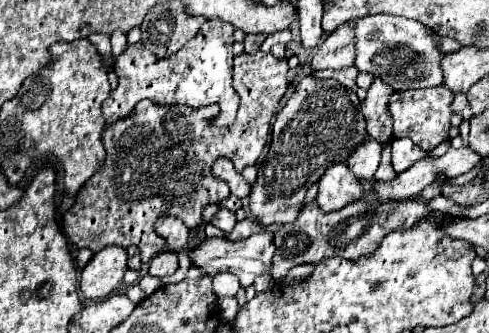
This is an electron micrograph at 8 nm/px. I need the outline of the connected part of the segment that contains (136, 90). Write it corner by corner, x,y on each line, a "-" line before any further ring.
219,19
205,21
199,35
171,59
157,59
141,43
129,45
115,61
113,71
119,77
119,85
115,91
111,91
101,107
107,123
115,123
131,115
133,107
141,99
151,99
157,105
213,105
211,101
217,99
217,95
233,89
233,27
227,27
227,23
219,23

